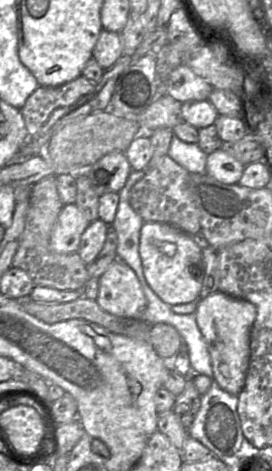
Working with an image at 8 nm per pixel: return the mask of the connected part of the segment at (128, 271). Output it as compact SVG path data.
M119 258L99 277L96 301L112 315L134 319L141 319L147 307L147 299L136 273Z

